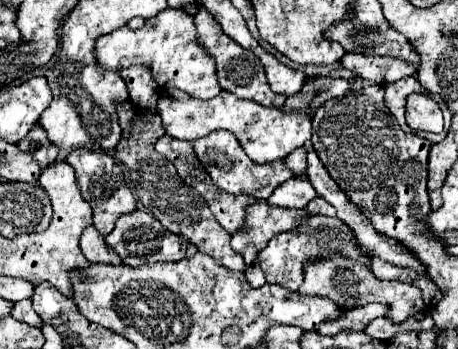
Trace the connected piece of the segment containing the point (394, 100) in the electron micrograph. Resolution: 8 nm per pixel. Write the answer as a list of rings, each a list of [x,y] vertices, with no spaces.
[[[415,75],[403,77],[403,79],[395,81],[395,83],[385,85],[385,105],[395,115],[395,119],[399,121],[401,127],[405,123],[405,99],[411,93],[427,93],[425,87],[419,83],[419,79]]]

